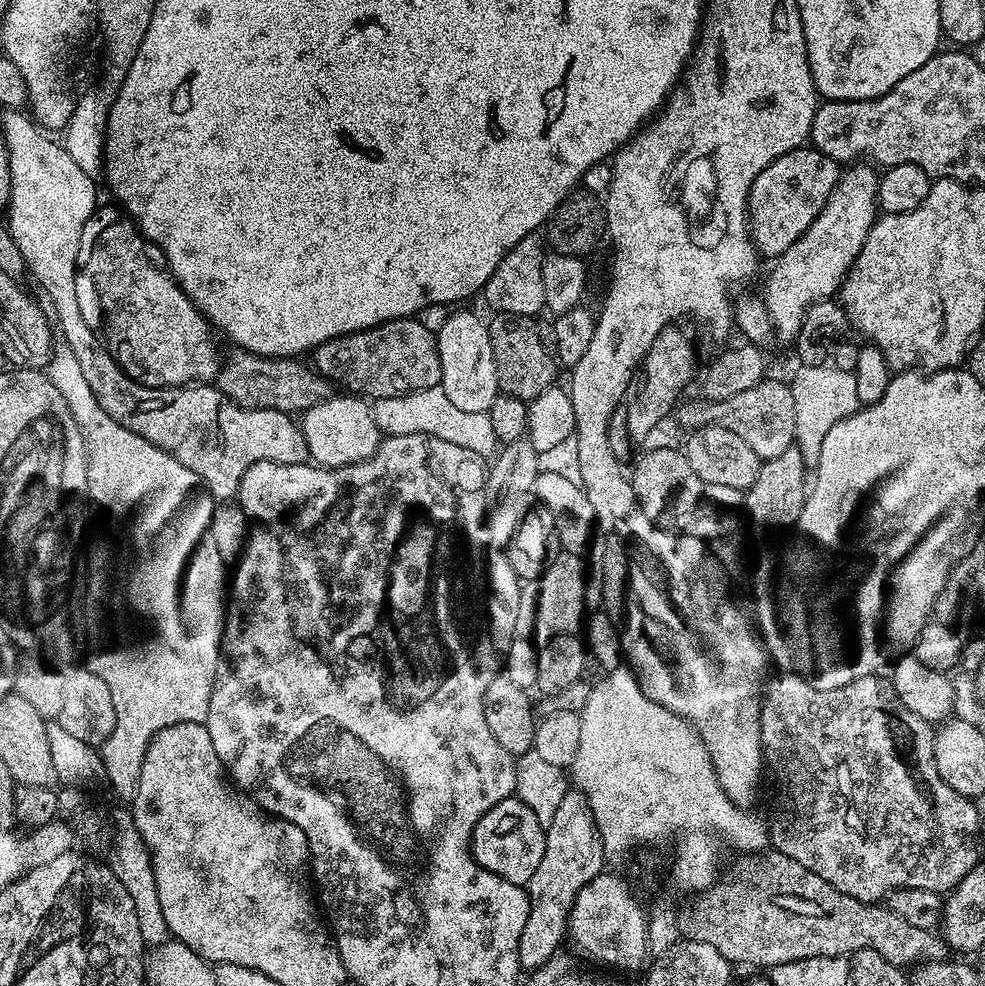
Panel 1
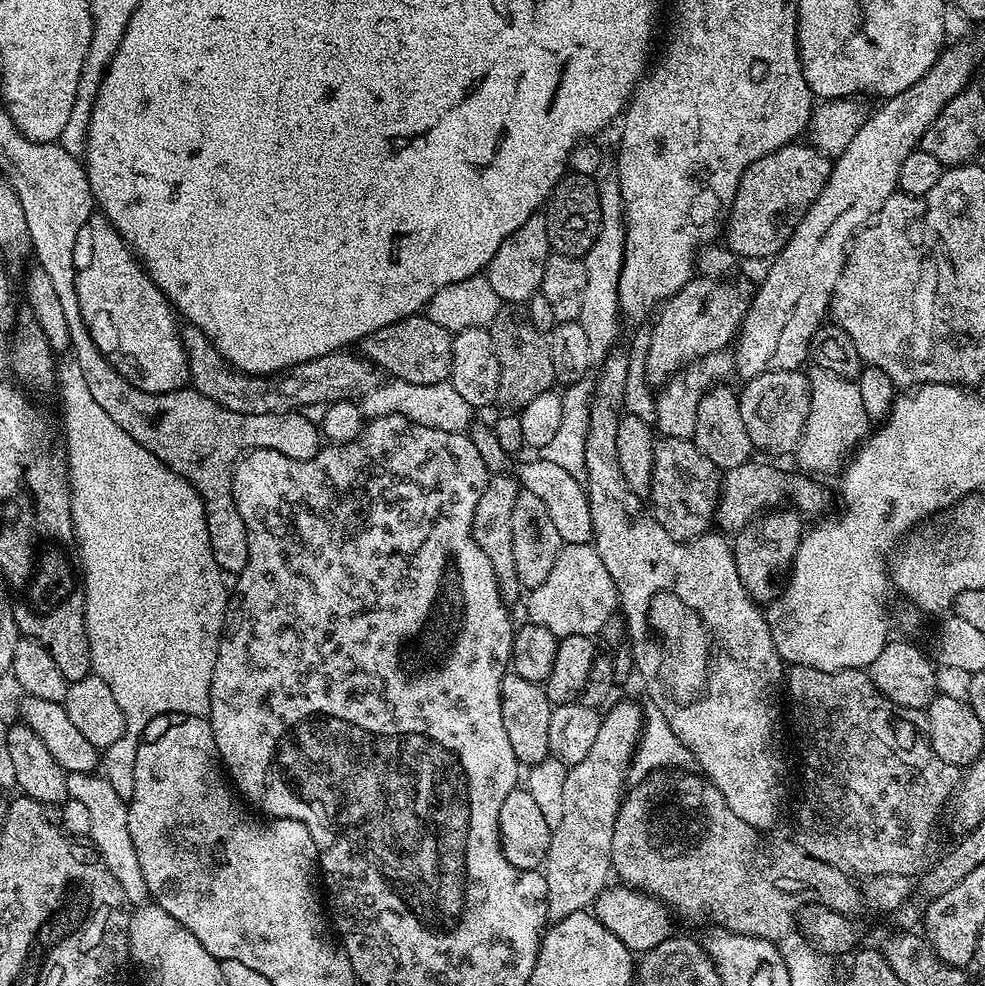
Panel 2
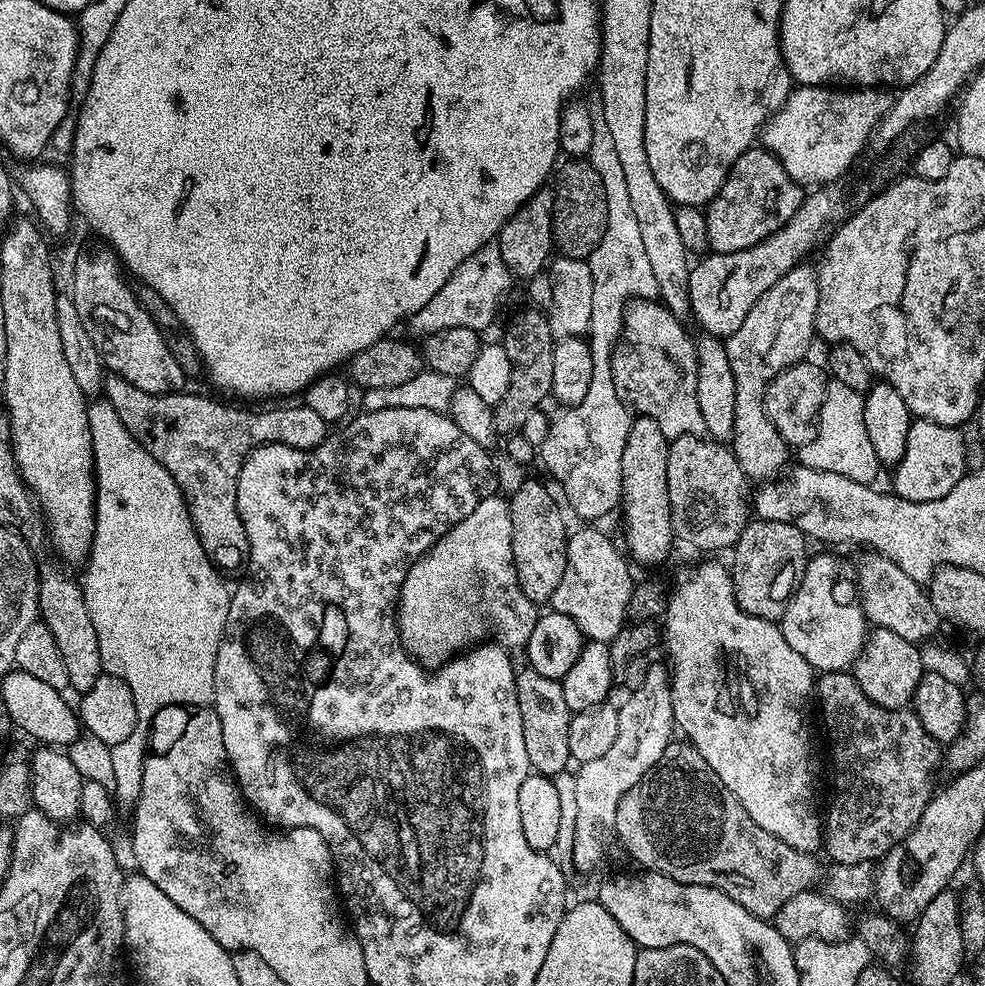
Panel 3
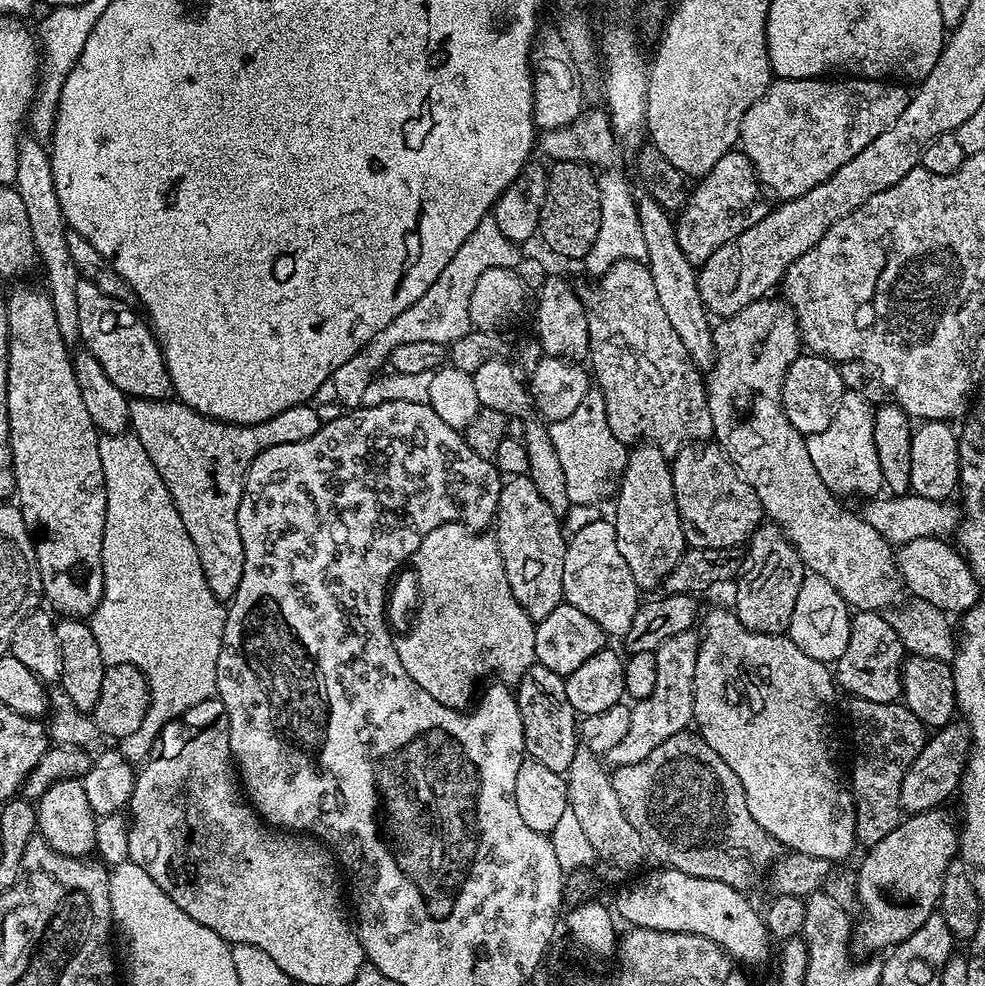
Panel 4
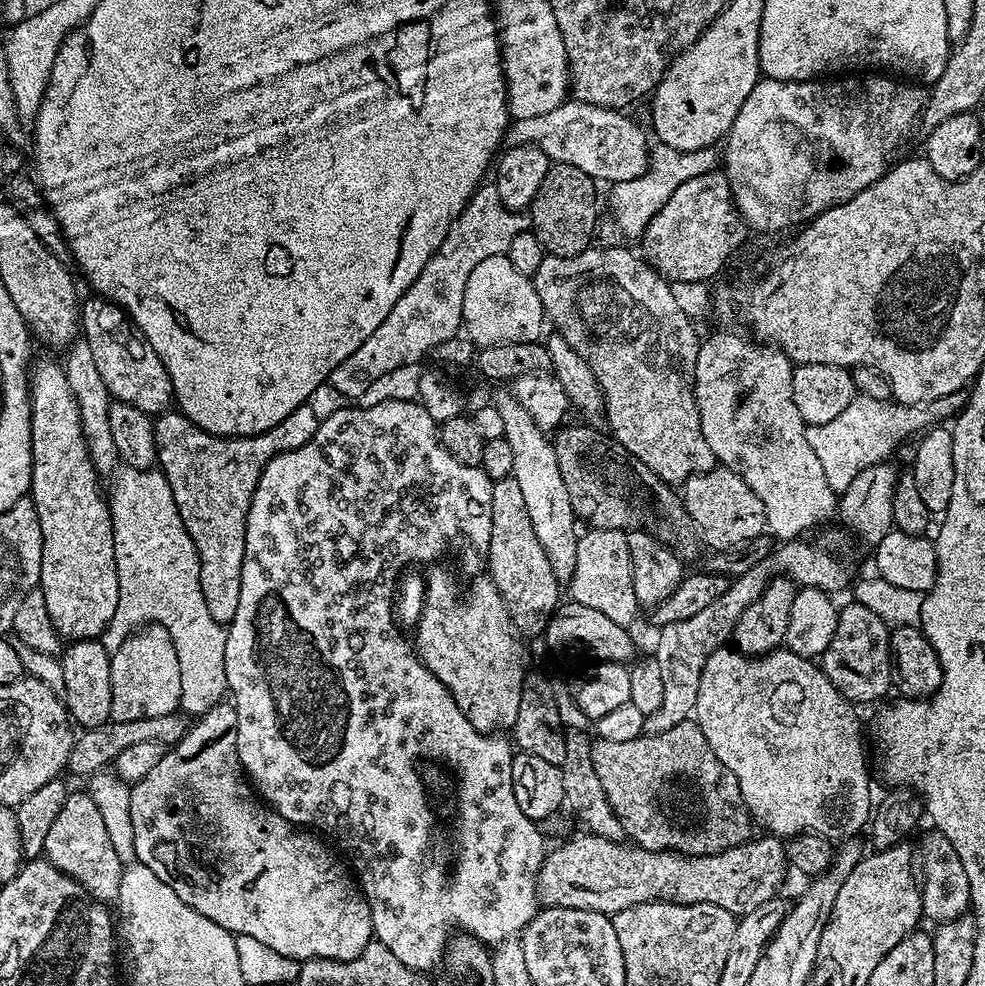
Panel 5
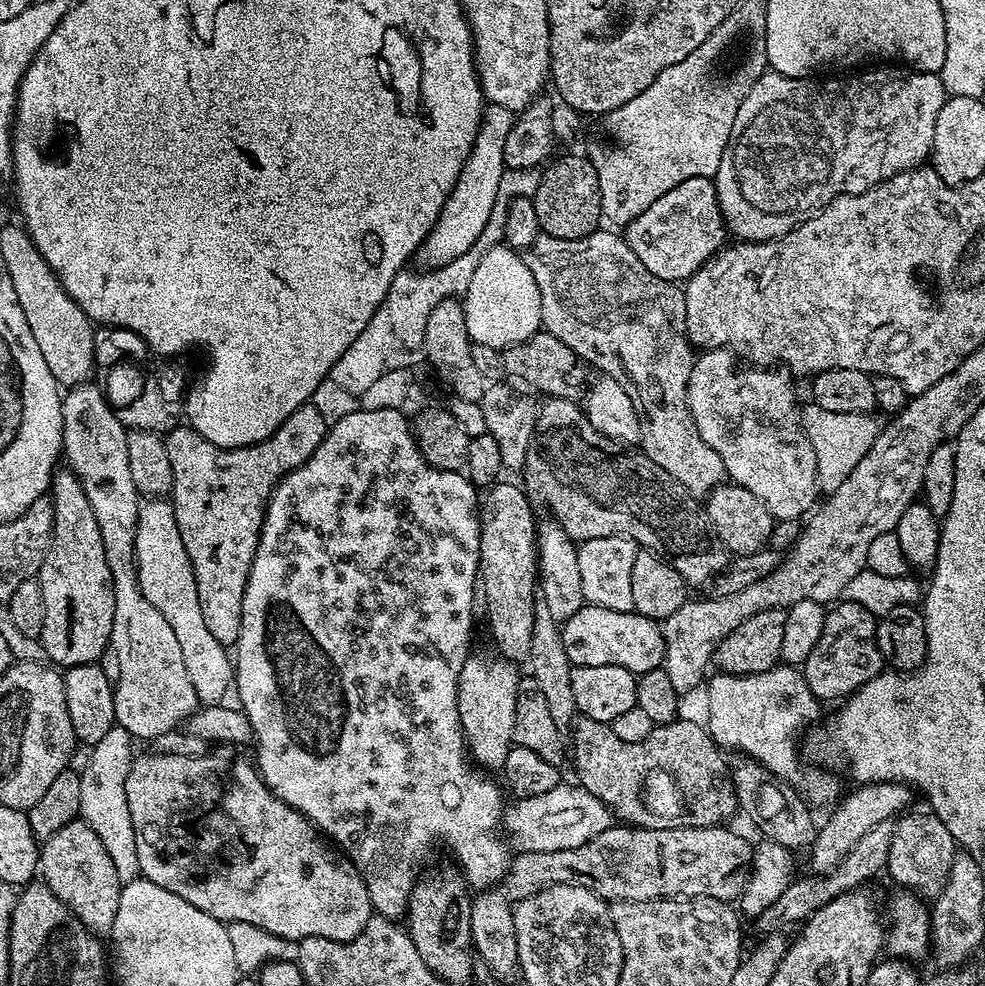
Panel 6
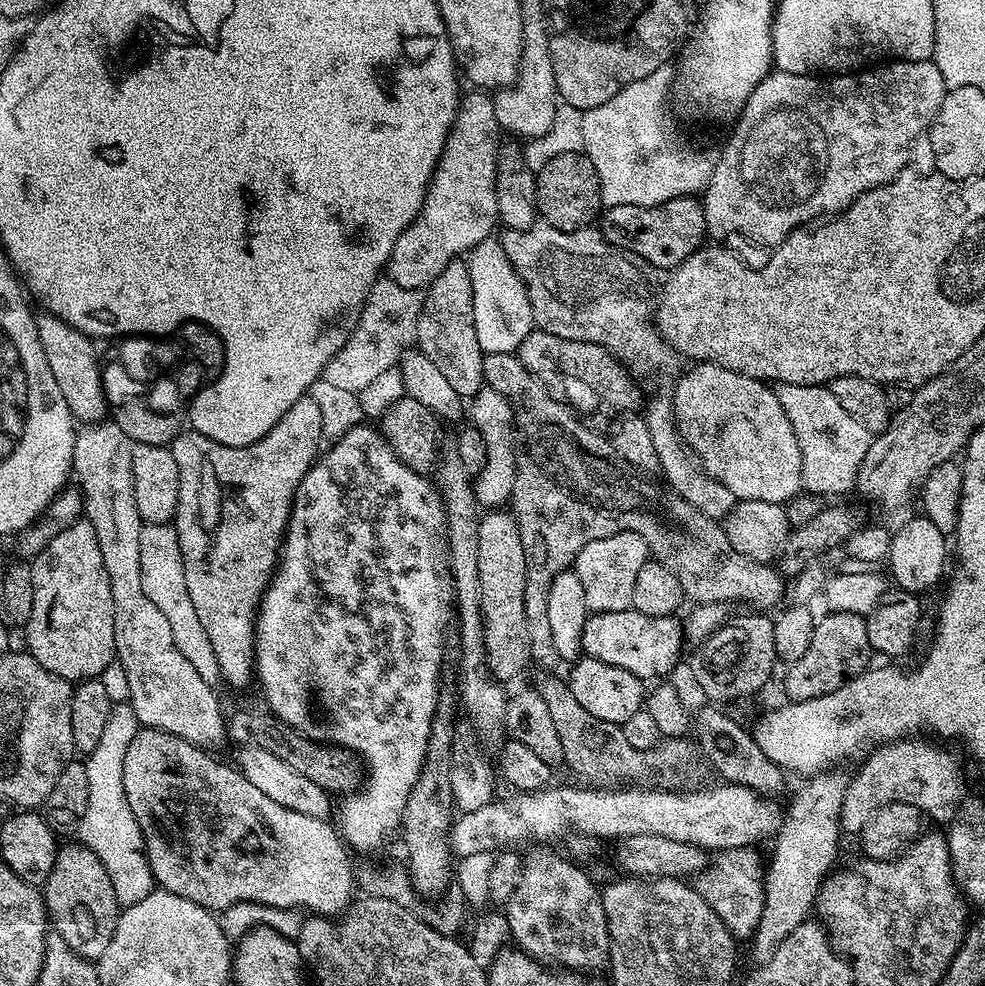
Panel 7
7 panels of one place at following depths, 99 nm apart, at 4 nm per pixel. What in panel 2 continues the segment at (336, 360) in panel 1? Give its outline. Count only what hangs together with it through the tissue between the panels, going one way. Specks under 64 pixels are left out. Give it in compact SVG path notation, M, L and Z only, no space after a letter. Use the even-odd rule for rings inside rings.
M417 314L374 330L359 341L358 352L385 377L430 386L445 383L452 375L452 337L453 333L432 322L428 315Z

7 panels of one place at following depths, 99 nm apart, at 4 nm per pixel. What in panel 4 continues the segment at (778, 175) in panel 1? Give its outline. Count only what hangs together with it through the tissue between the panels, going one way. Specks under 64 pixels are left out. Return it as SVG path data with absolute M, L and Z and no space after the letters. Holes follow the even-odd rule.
M743 150L722 154L722 158L714 162L710 171L699 177L697 184L700 185L691 189L687 204L675 221L678 246L682 246L682 252L694 266L706 263L714 250L738 238L742 230L750 230L750 226L762 222L762 218L766 218L770 211L769 197L757 179L750 158Z

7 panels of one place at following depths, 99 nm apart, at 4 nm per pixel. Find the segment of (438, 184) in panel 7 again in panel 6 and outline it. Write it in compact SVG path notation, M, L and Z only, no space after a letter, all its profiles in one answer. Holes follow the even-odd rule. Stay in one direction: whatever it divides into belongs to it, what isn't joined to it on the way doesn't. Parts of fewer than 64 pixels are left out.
M485 105L479 133L472 145L471 154L459 172L458 182L455 183L444 204L439 221L433 226L427 238L421 242L416 252L414 258L419 262L419 267L434 269L452 262L468 252L482 234L496 202L500 179L505 170L506 138L513 129L515 117L516 114L504 106Z

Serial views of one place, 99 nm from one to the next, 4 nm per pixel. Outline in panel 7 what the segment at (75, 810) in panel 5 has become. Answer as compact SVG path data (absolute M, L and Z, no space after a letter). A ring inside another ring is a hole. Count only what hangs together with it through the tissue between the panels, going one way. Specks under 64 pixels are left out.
M79 842L68 844L57 851L54 858L54 870L50 878L42 885L44 907L51 927L82 958L97 961L110 946L114 938L116 923L122 911L122 905L116 900L110 874L102 866L102 858L94 854L86 845Z

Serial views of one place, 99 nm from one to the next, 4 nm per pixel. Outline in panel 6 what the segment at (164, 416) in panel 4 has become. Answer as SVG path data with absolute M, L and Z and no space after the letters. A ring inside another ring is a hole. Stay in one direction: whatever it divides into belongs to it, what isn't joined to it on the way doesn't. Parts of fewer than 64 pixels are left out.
M309 402L302 405L298 410L294 410L294 414L290 414L290 418L286 418L286 422L282 422L282 426L278 426L278 430L274 430L274 434L270 438L266 438L257 444L248 444L244 448L219 448L218 446L214 446L214 442L202 438L202 434L198 434L191 426L181 426L164 436L166 454L170 454L170 470L172 471L170 503L176 515L178 530L182 534L182 546L186 546L186 554L190 558L192 569L196 575L198 602L203 603L204 616L207 617L208 628L211 628L212 632L215 632L215 635L220 640L227 641L231 646L235 645L238 638L238 630L240 629L240 615L242 614L240 597L245 581L243 577L236 578L236 571L241 571L244 566L240 560L240 554L244 554L244 552L240 552L240 546L246 546L246 544L240 544L240 532L248 532L250 534L250 532L254 532L254 528L257 528L259 531L262 530L262 526L264 525L264 509L268 507L268 500L272 497L272 489L276 487L281 476L285 476L288 472L293 472L295 468L302 466L311 458L314 450L318 450L318 446L322 442L324 435L328 433L329 427L329 424L323 420L315 406Z

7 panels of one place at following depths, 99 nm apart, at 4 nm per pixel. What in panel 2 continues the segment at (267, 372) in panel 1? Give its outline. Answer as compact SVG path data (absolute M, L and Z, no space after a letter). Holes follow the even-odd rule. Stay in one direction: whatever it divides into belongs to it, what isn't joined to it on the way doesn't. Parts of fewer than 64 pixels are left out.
M185 325L181 329L181 339L187 351L189 385L203 397L236 414L284 414L299 411L310 404L329 405L346 400L358 402L382 383L379 369L359 355L350 356L346 350L319 356L271 376L256 376L233 368L206 338L205 332L197 327Z

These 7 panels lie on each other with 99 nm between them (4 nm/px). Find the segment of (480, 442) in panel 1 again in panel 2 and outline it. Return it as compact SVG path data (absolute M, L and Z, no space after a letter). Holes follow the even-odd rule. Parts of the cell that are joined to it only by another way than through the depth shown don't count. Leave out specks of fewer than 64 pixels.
M389 379L387 382L380 383L358 403L360 415L364 417L365 421L387 416L401 416L415 424L430 426L434 430L467 433L469 431L468 423L472 420L472 408L468 405L466 397L464 392L454 390L454 386L450 382L418 386L405 380Z

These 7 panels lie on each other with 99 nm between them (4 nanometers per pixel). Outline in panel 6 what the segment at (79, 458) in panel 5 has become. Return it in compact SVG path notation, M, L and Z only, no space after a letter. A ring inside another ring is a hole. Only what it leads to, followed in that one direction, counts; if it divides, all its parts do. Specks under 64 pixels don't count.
M71 470L57 471L52 478L50 495L54 508L54 530L48 553L38 573L42 602L46 602L46 622L42 622L42 634L38 639L53 665L64 664L63 667L69 669L79 664L95 664L103 652L109 651L114 622L112 575L110 566L106 564L106 550L102 546L98 521L94 518L94 510L90 510L90 498L86 498L86 490L82 490L82 482L78 482L75 473Z

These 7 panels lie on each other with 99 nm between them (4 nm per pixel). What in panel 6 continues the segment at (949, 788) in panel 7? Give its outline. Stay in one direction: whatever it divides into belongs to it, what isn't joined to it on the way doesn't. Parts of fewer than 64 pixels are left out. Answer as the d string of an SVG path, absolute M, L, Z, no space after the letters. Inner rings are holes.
M895 782L862 784L853 789L848 797L845 795L839 801L841 804L833 810L832 817L824 825L823 823L819 825L816 841L810 852L812 853L811 871L813 873L823 874L837 868L842 858L846 858L846 854L850 854L850 850L854 850L854 846L862 842L862 838L869 830L874 830L878 822L899 817L909 807L907 804L911 802L912 796L914 797L913 789L909 785Z

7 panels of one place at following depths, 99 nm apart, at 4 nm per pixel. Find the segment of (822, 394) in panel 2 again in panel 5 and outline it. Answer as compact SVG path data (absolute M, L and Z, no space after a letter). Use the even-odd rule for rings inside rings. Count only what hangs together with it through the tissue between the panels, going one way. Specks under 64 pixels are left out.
M964 392L946 394L946 398L938 398L930 404L897 404L893 399L879 400L858 394L850 402L850 406L846 406L846 410L838 414L838 418L830 422L807 425L806 442L810 442L814 454L818 454L818 462L822 462L826 482L830 482L830 486L839 494L844 492L854 482L854 478L858 478L858 474L862 474L870 465L885 463L891 457L888 455L907 436L915 437L921 430L935 425L937 421L951 421L959 416L965 407Z

